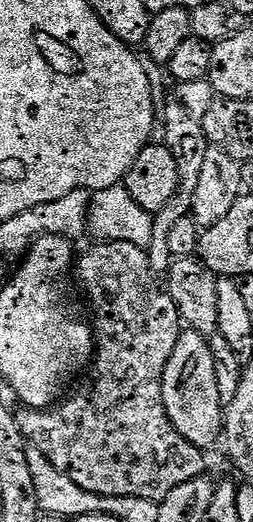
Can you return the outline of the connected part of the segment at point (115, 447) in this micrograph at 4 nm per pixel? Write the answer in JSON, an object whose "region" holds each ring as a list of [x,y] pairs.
{"region":[[[100,241],[95,244],[92,250],[87,250],[84,254],[78,255],[77,274],[78,270],[79,282],[83,285],[84,292],[87,293],[87,302],[91,305],[92,316],[90,315],[90,317],[93,319],[95,352],[93,361],[89,366],[91,379],[72,398],[70,396],[64,397],[62,401],[48,409],[20,409],[17,414],[19,427],[23,437],[27,439],[30,445],[35,446],[41,452],[41,456],[45,456],[49,460],[49,464],[53,464],[53,468],[57,468],[59,472],[69,476],[69,480],[73,480],[73,484],[85,488],[87,492],[100,494],[103,498],[150,498],[152,502],[158,504],[163,501],[165,496],[169,496],[169,492],[173,492],[173,488],[177,488],[194,478],[204,477],[206,470],[203,469],[207,466],[206,460],[203,459],[204,451],[198,446],[189,444],[189,440],[185,440],[185,436],[181,436],[181,432],[177,432],[177,428],[173,428],[173,420],[169,420],[169,416],[165,412],[165,400],[163,399],[165,364],[169,364],[169,356],[173,356],[173,348],[181,333],[181,319],[177,312],[177,304],[173,304],[173,300],[161,285],[160,279],[151,270],[146,249],[135,244]]]}

